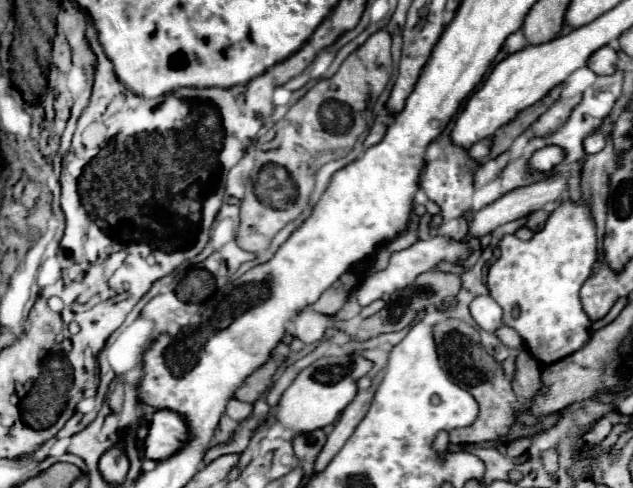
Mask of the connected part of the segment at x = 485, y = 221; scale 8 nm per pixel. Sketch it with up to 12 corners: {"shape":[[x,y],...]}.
{"shape":[[554,176],[516,188],[476,212],[468,234],[504,222],[558,202],[568,180]]}

